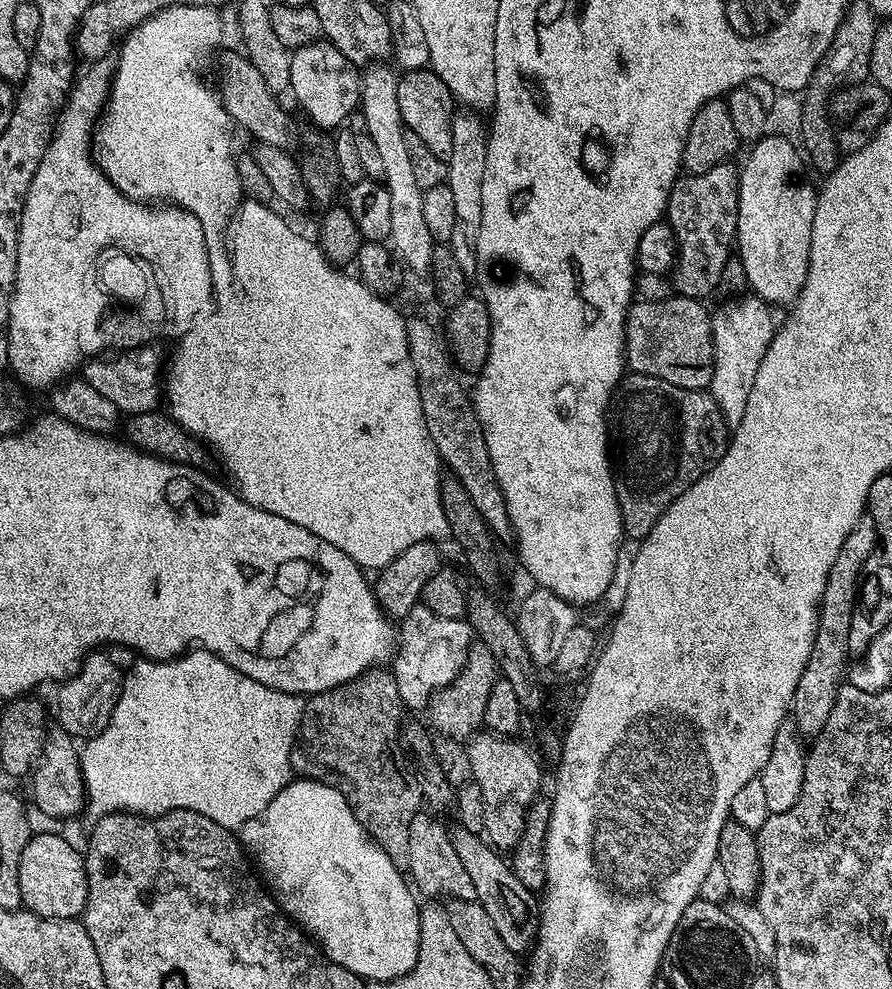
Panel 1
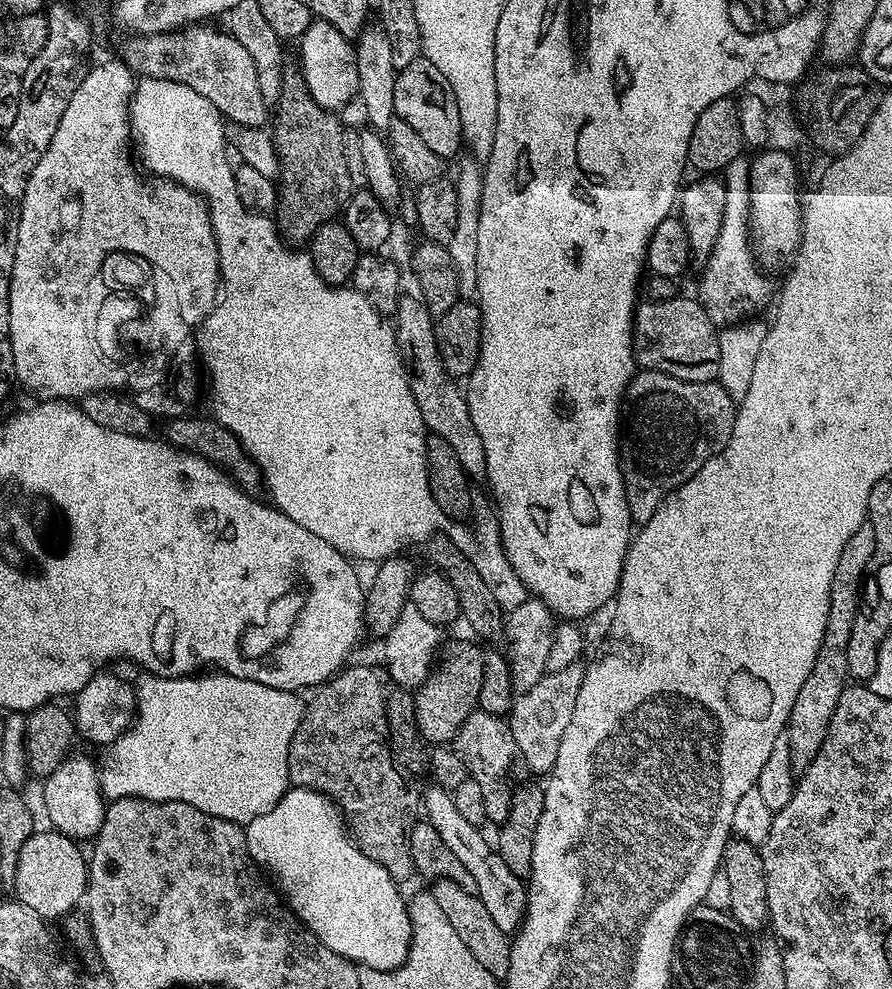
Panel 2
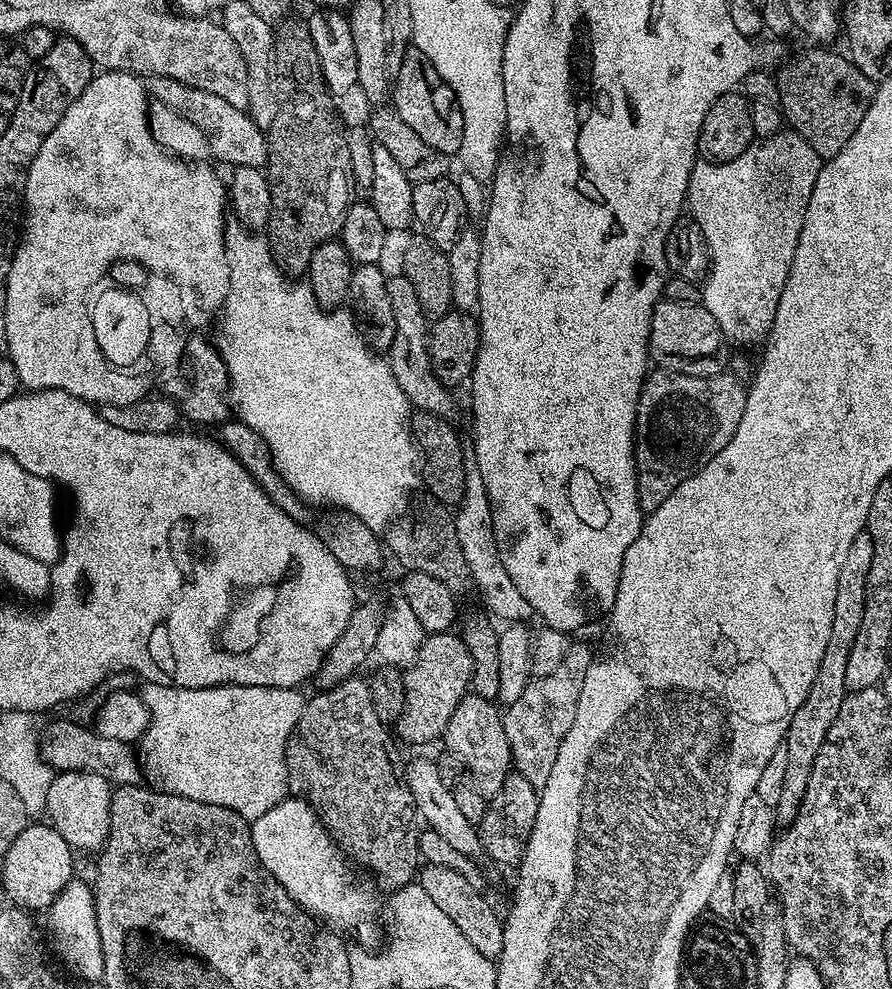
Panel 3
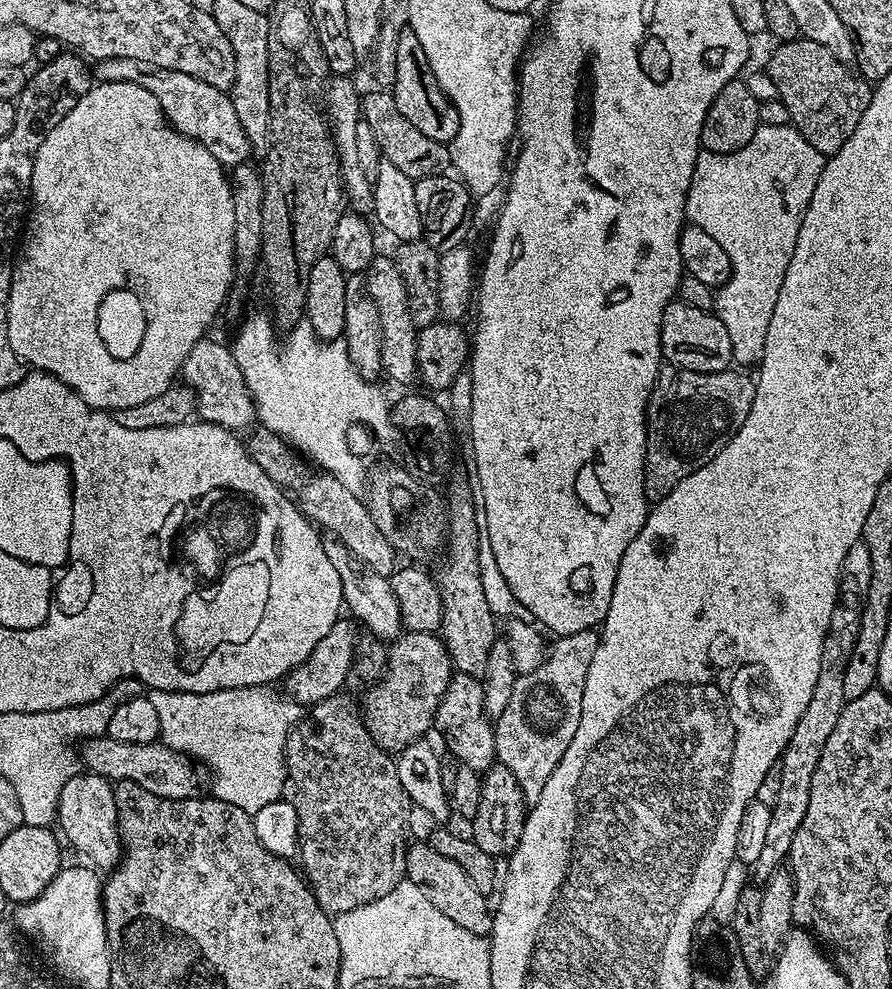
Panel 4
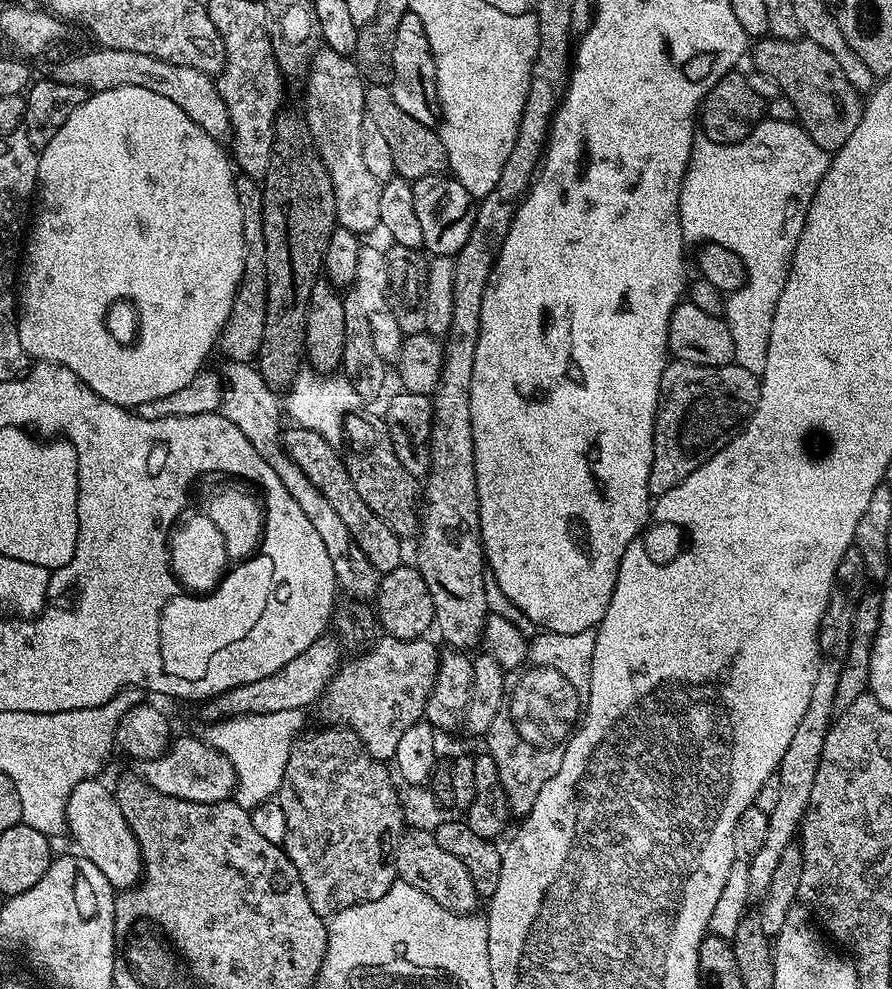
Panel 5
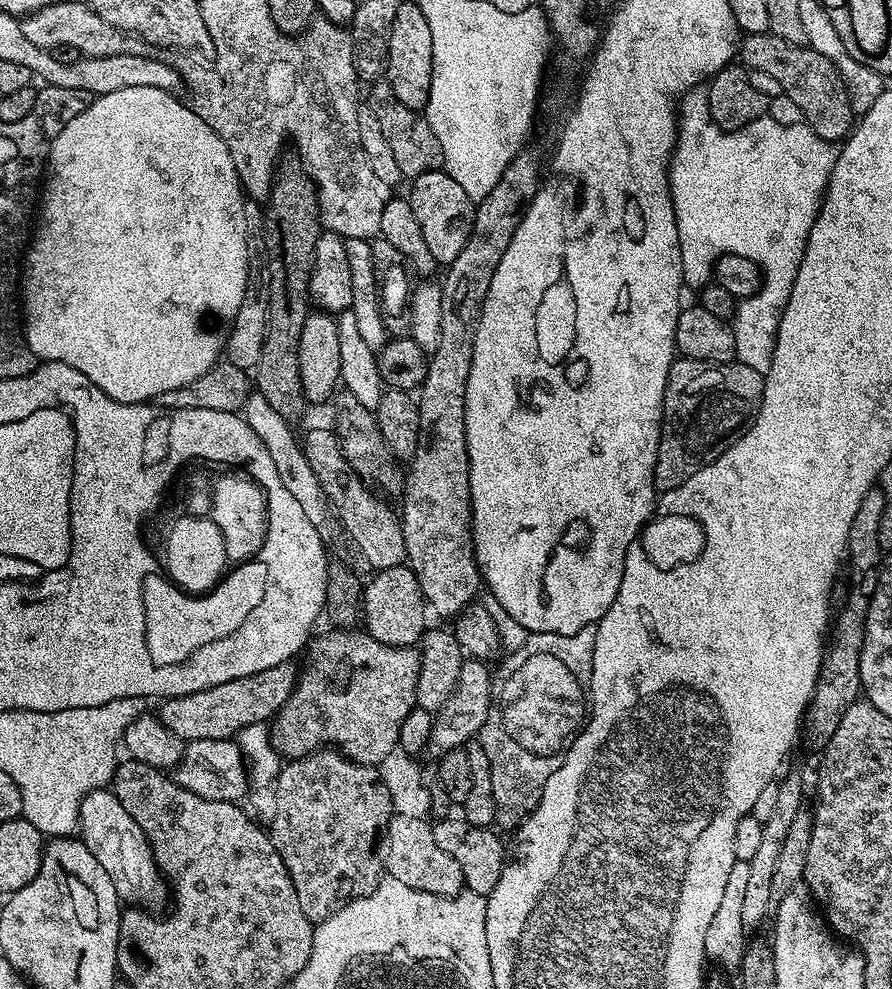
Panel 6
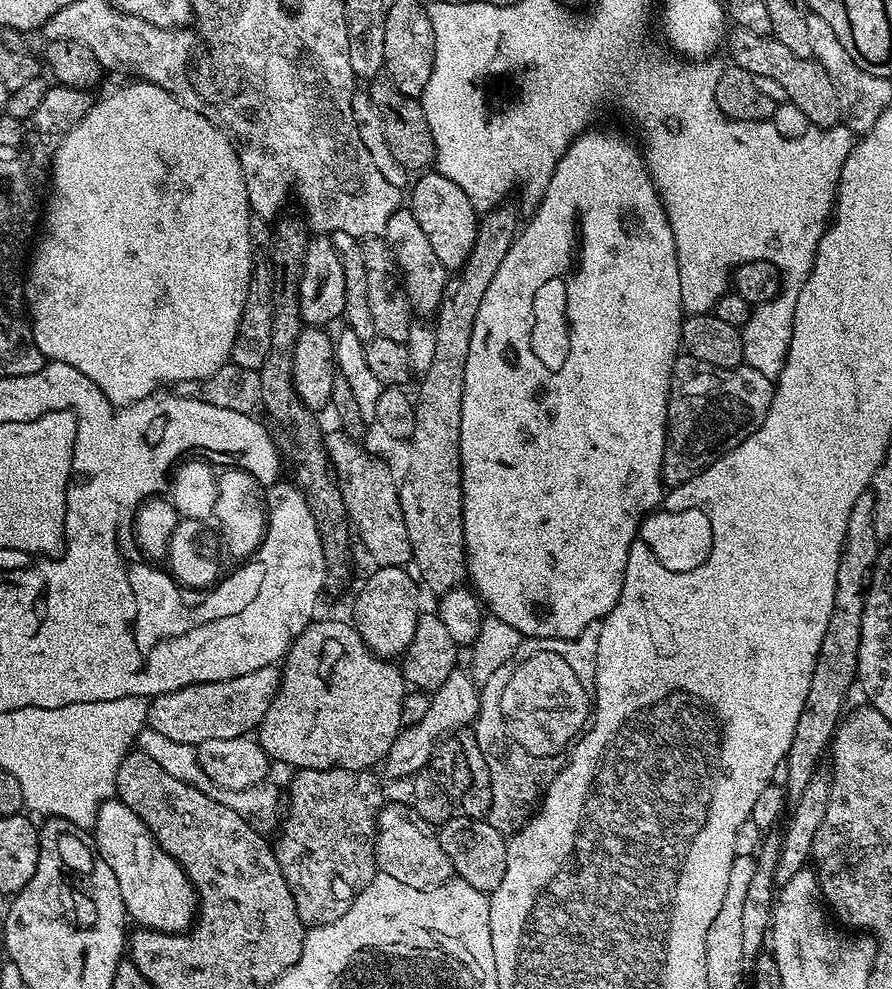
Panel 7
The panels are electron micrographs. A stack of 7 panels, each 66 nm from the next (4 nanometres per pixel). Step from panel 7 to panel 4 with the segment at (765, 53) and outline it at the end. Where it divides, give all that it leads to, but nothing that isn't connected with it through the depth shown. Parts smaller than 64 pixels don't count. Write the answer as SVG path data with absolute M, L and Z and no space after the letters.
M797 38L777 43L775 46L777 48L773 50L772 57L768 60L766 71L770 78L774 78L774 86L778 86L778 99L790 111L791 125L799 130L814 150L818 150L825 158L832 156L854 132L858 119L865 113L872 97L871 83L854 73L849 65L841 62L836 55L826 49L826 46L821 46L818 42Z

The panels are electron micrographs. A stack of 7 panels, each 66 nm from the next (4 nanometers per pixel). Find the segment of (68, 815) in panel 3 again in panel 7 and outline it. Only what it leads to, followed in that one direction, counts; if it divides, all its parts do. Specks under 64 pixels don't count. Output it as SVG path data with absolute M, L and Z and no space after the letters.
M118 798L105 800L96 811L96 822L94 825L96 840L94 847L97 856L103 858L106 866L114 870L114 878L118 878L118 890L122 894L125 913L137 920L140 928L152 928L155 932L186 932L198 915L198 897L196 888L189 882L188 874L184 867L174 859L154 838L154 834Z

